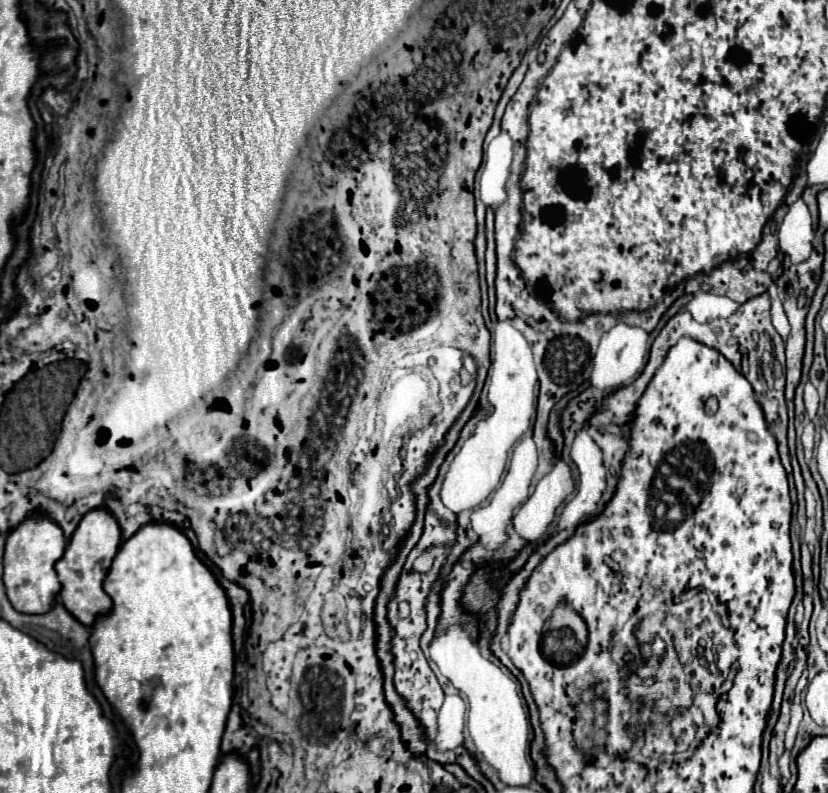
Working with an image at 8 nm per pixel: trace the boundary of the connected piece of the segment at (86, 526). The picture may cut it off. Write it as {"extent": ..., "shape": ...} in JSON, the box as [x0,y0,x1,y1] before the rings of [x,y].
{"extent":[57,508,121,626],"shape":[[[95,508],[83,514],[79,526],[75,528],[63,558],[57,562],[57,574],[61,582],[59,598],[63,606],[83,624],[91,626],[99,614],[105,614],[111,610],[111,598],[103,590],[103,580],[105,574],[109,572],[111,560],[117,554],[121,546],[121,528],[117,524],[117,518],[105,510],[105,508]]]}

